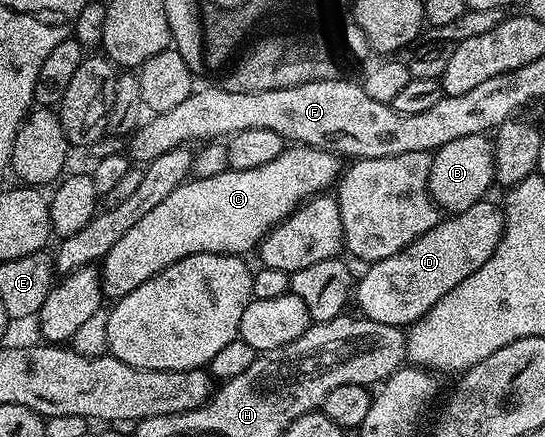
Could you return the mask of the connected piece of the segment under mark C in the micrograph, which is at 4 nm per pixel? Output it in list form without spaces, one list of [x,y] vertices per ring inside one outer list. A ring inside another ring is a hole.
[[[291,144],[281,156],[269,160],[269,164],[261,164],[261,168],[228,168],[217,176],[192,177],[183,182],[109,248],[101,263],[104,295],[111,300],[129,296],[133,288],[190,254],[247,256],[300,202],[336,185],[341,173],[339,162],[336,155],[324,150]]]

